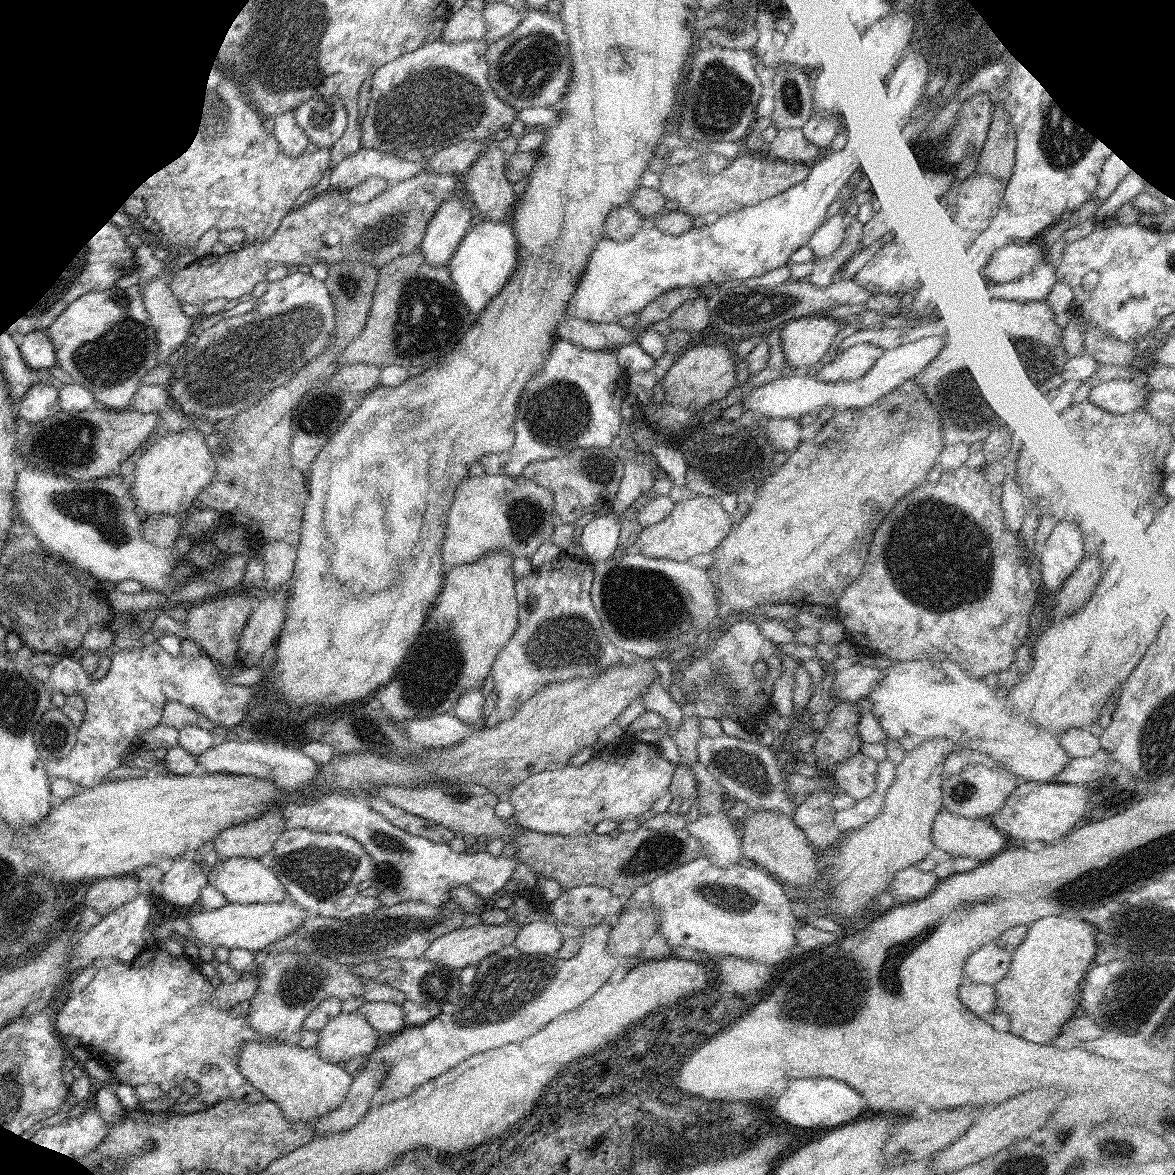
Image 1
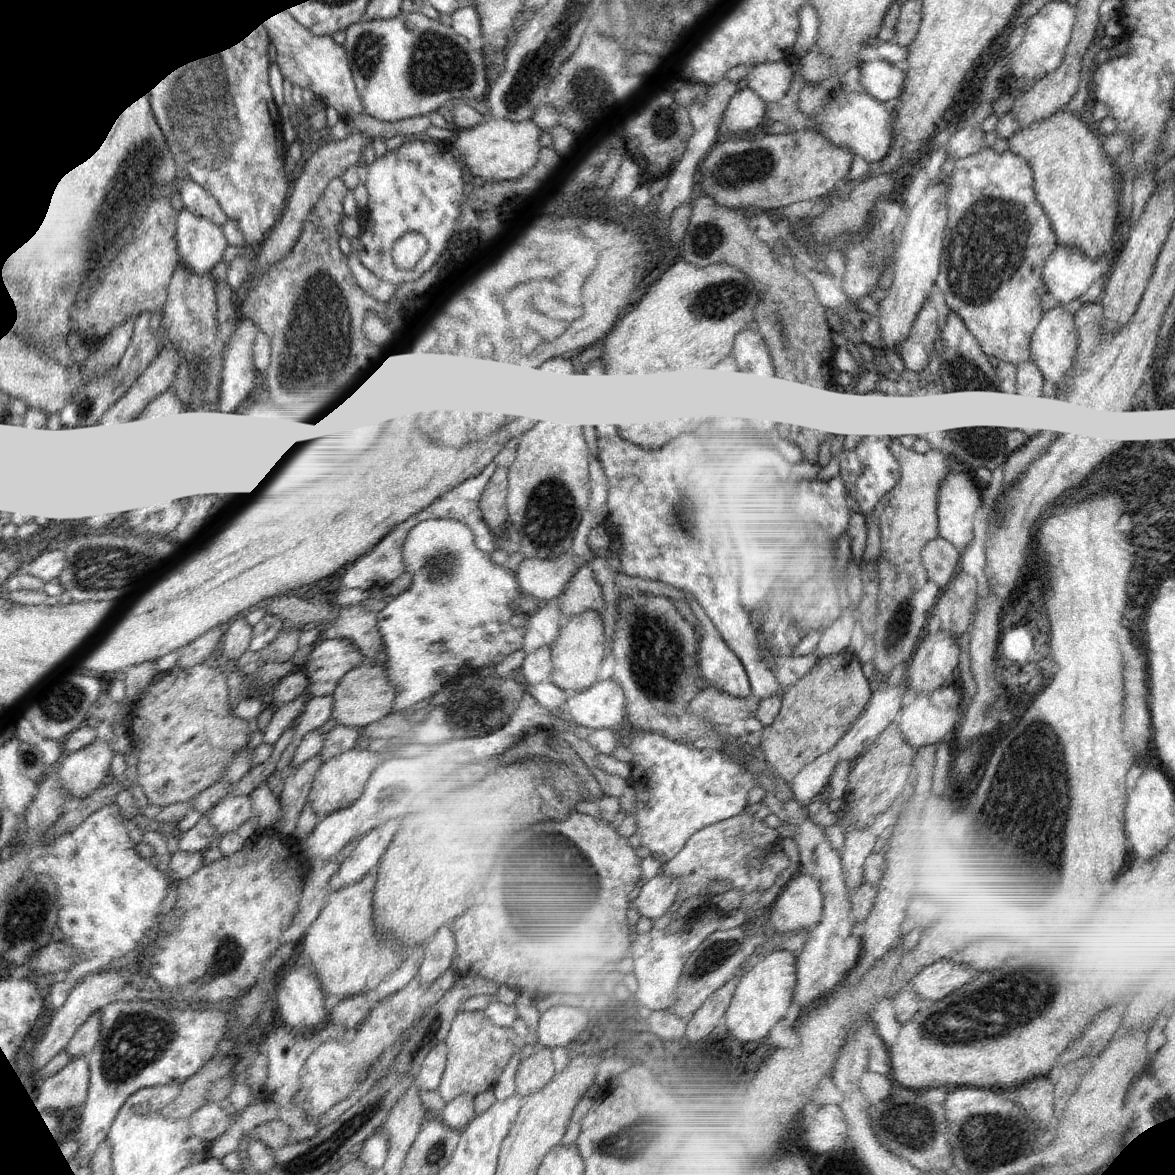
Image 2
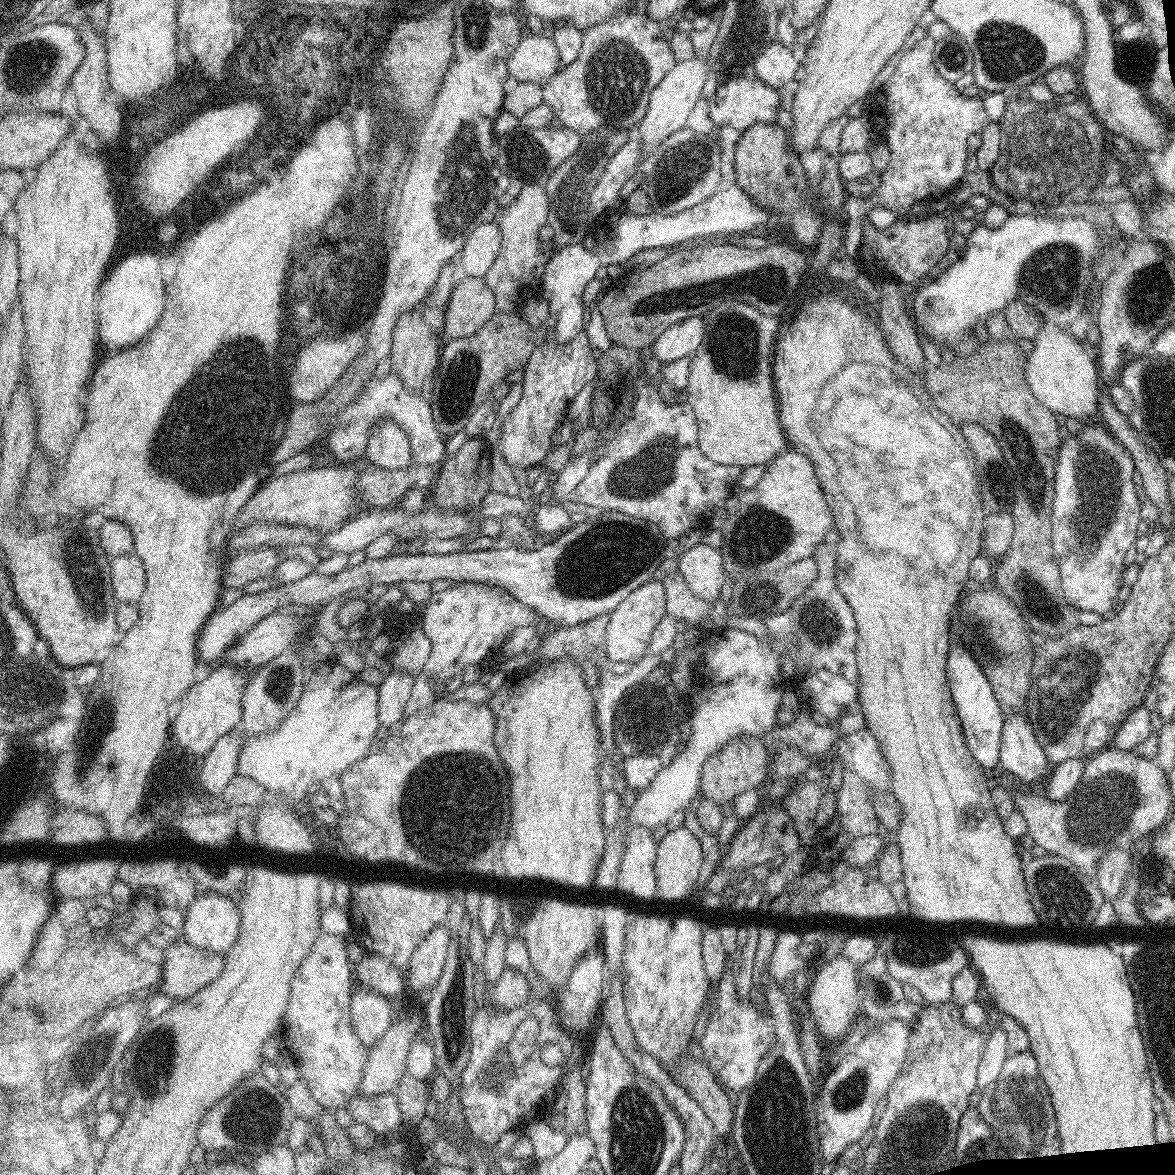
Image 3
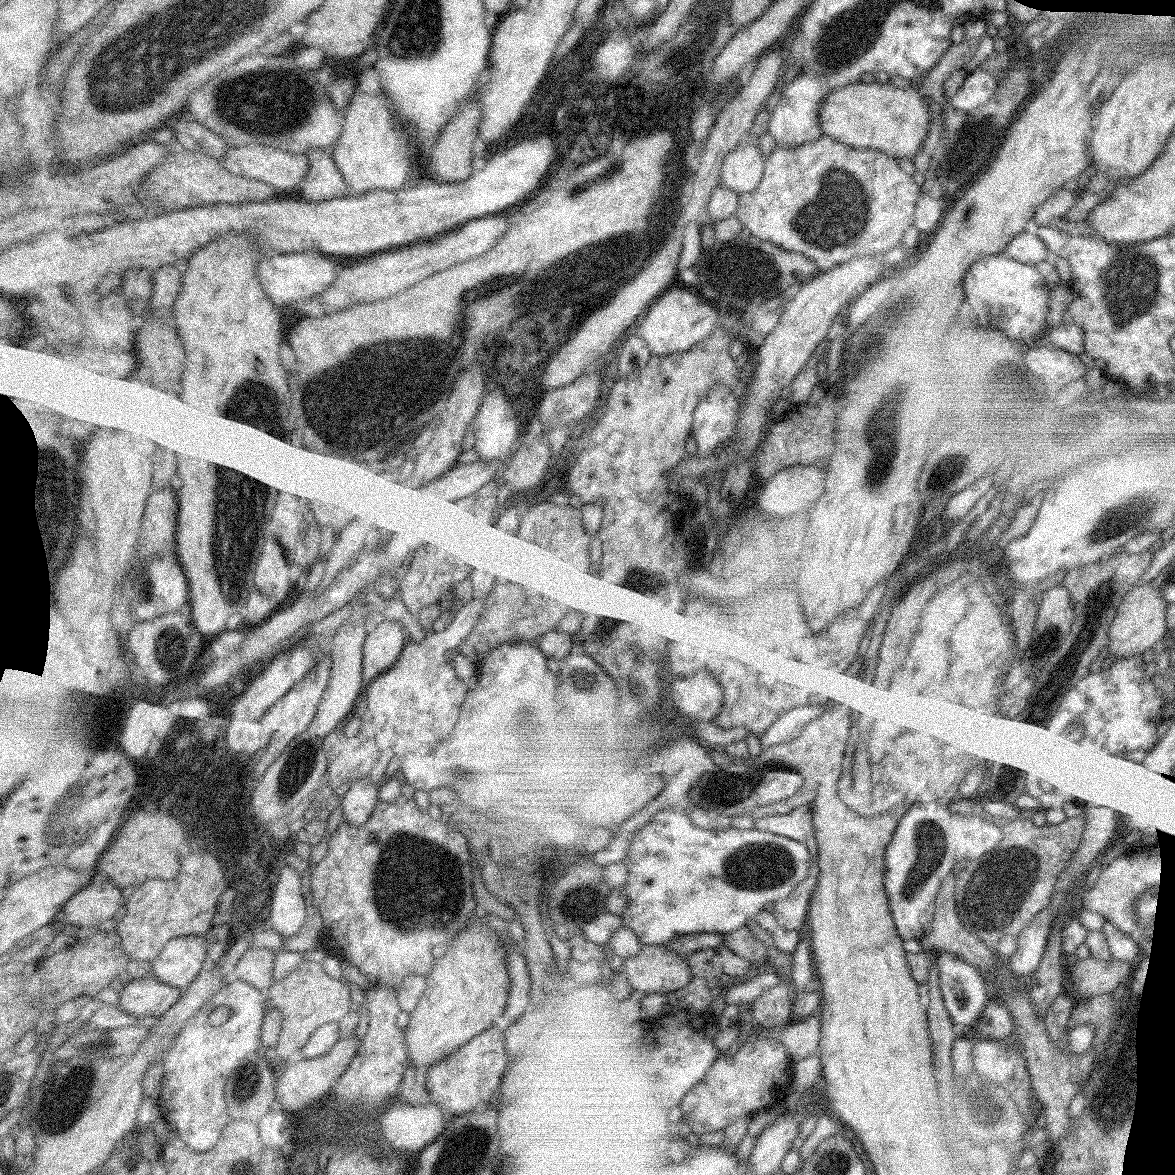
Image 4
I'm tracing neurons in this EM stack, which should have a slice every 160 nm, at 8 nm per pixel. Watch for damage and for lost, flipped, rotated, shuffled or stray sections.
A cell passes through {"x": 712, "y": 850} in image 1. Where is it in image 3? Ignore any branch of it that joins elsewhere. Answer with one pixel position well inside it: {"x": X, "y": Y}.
{"x": 388, "y": 446}

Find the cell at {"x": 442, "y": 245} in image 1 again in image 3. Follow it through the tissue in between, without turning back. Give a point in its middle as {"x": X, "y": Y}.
{"x": 1021, "y": 756}

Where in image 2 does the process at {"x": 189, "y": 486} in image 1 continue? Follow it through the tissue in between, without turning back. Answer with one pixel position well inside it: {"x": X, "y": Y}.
{"x": 503, "y": 149}

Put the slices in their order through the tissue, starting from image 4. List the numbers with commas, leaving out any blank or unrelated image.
4, 2, 3, 1

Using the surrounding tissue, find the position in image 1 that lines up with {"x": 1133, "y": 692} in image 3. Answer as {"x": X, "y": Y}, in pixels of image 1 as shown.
{"x": 329, "y": 196}

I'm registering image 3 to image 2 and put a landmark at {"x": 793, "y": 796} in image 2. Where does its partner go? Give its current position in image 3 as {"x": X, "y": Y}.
{"x": 411, "y": 561}

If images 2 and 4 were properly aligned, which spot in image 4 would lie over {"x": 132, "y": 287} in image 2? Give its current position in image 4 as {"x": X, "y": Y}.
{"x": 1100, "y": 1034}

